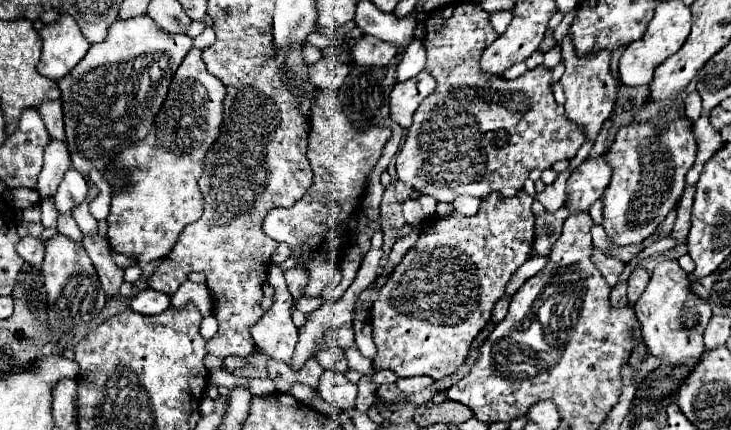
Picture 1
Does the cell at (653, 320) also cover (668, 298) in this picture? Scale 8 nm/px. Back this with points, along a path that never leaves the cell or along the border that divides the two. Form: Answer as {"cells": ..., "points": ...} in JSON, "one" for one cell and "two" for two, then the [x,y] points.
{"cells":"one","points":[[664,309]]}

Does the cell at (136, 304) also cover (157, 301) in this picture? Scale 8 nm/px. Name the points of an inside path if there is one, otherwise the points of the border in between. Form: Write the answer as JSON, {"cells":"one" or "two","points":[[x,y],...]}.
{"cells":"one","points":[[150,304],[160,304]]}

